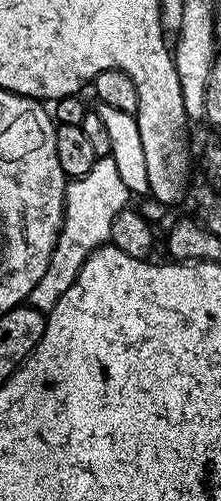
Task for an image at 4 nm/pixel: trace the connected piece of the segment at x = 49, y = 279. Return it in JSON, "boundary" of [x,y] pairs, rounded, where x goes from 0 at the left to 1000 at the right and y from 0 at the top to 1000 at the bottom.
{"boundary":[[[507,311],[443,313],[421,339],[403,339],[403,347],[308,365],[285,413],[285,449],[258,483],[240,491],[222,531],[204,531],[204,547],[186,547],[167,571],[149,571],[131,593],[136,613],[199,627],[240,619],[276,587],[294,587],[294,579],[330,571],[394,509],[425,495],[462,495],[498,481],[511,435],[529,435],[552,415],[579,413],[584,399],[575,397],[584,397],[575,373],[548,363],[529,323]]]}

